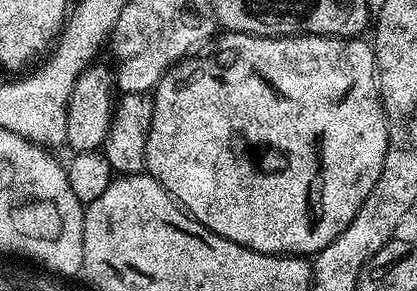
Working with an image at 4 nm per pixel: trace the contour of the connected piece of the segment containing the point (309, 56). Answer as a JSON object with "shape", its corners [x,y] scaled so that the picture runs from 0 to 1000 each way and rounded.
{"shape":[[[547,110],[530,120],[528,165],[530,179],[520,186],[518,206],[508,206],[501,220],[470,220],[463,234],[441,234],[444,227],[424,227],[405,241],[384,271],[381,289],[369,306],[369,326],[365,330],[365,361],[369,364],[369,405],[365,409],[365,443],[350,481],[350,557],[345,560],[353,601],[365,605],[400,660],[417,677],[422,698],[451,732],[453,742],[468,749],[484,777],[494,777],[513,804],[523,804],[532,818],[542,818],[552,832],[561,832],[571,845],[590,845],[600,859],[612,866],[635,866],[650,880],[727,880],[731,887],[746,883],[751,873],[767,866],[777,852],[772,849],[772,825],[743,825],[743,832],[724,832],[715,825],[715,838],[705,838],[705,818],[739,818],[748,790],[758,790],[758,770],[772,763],[772,708],[777,701],[777,467],[772,467],[772,447],[767,433],[777,419],[796,419],[796,412],[830,412],[835,392],[844,392],[839,412],[868,412],[868,385],[902,385],[902,405],[916,405],[921,399],[921,371],[906,371],[906,351],[911,340],[911,292],[906,285],[906,251],[902,244],[902,182],[894,155],[873,141],[873,131],[827,131],[823,124],[602,124],[588,110]]]}

